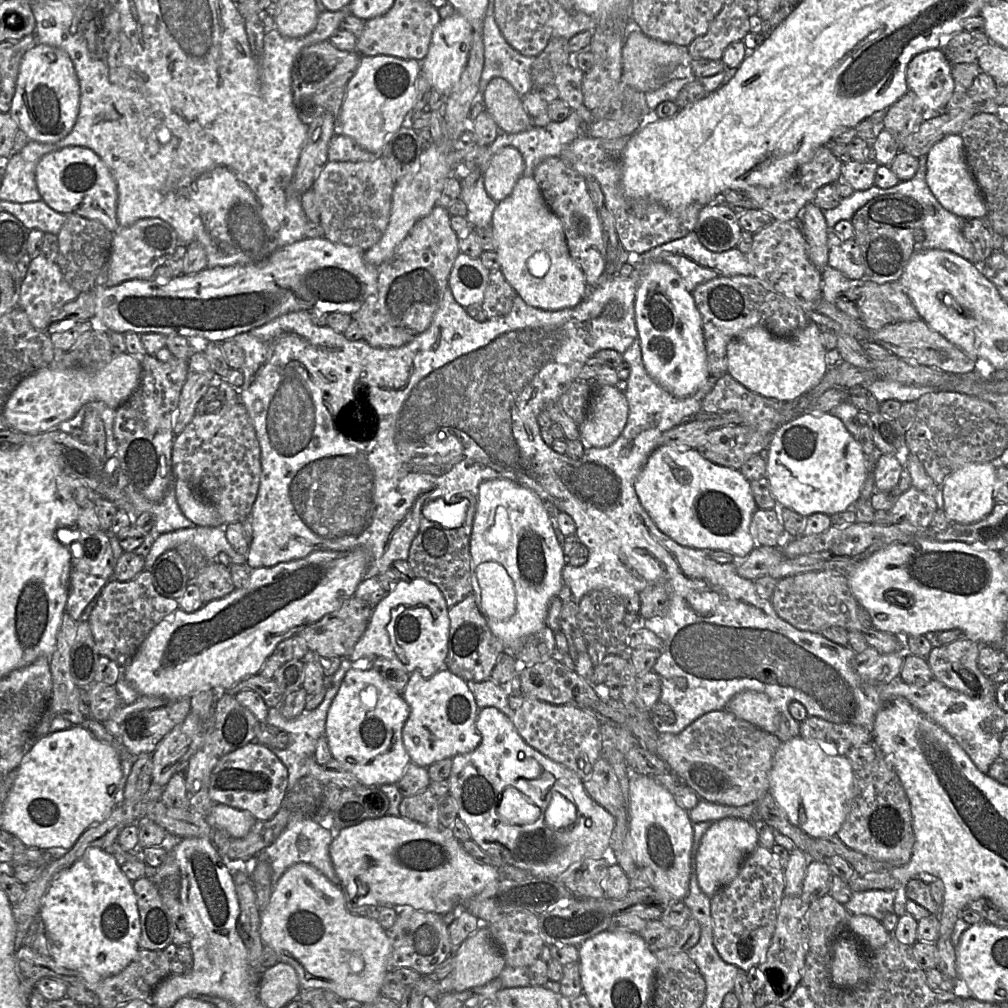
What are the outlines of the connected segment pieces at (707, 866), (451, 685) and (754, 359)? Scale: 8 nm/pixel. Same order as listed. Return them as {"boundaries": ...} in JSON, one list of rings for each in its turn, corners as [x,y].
{"boundaries":[[[[725,817],[711,823],[695,857],[698,884],[707,896],[712,898],[736,878],[746,856],[759,845],[758,832],[753,823],[738,817]]],[[[447,667],[430,678],[424,678],[418,670],[413,671],[402,697],[410,707],[410,714],[402,728],[402,741],[410,761],[416,765],[427,768],[442,759],[472,752],[481,743],[477,728],[480,709],[470,684]]],[[[813,321],[791,336],[778,337],[762,326],[747,328],[736,335],[726,351],[727,374],[747,389],[767,398],[789,402],[820,383],[828,371],[822,329]]]]}

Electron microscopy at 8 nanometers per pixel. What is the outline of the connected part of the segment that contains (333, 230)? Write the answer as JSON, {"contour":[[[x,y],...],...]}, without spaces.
{"contour":[[[380,158],[371,161],[327,161],[311,189],[319,209],[319,223],[327,240],[366,251],[385,232],[391,211],[395,182]]]}

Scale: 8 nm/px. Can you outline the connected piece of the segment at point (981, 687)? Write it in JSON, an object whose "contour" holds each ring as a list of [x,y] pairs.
{"contour":[[[964,638],[933,647],[926,657],[934,679],[970,697],[995,699],[994,685],[977,666],[980,643]]]}

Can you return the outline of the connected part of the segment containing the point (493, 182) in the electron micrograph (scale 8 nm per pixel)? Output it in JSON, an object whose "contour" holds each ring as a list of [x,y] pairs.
{"contour":[[[513,146],[500,149],[491,159],[485,173],[485,189],[497,203],[508,197],[523,176],[522,154]]]}

